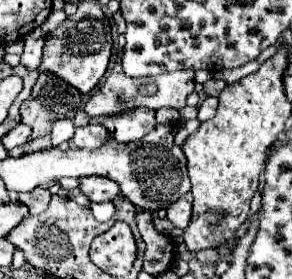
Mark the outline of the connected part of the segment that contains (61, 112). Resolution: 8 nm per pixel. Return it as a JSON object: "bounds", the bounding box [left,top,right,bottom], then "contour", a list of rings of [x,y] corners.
{"bounds":[20,74,82,140],"contour":[[[40,74],[28,100],[20,106],[22,124],[32,128],[30,140],[36,140],[52,130],[52,122],[60,118],[74,118],[80,110],[82,98],[74,86],[60,82],[56,76]]]}

